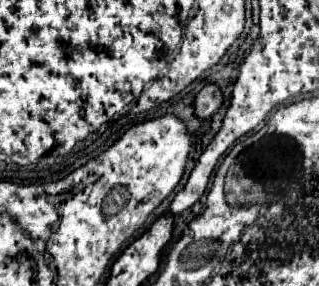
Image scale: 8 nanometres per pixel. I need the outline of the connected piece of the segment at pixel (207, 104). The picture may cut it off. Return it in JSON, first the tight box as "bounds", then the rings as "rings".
{"bounds":[194,84,222,118],"rings":[[[206,84],[198,94],[196,94],[196,106],[194,114],[198,118],[210,118],[218,108],[222,106],[222,90],[216,84]]]}

